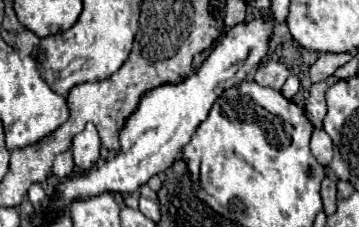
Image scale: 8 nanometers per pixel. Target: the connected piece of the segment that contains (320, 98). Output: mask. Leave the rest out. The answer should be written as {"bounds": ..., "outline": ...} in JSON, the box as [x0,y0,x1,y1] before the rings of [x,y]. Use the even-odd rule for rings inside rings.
{"bounds":[306,75,338,129],"outline":[[[330,75],[330,77],[326,77],[324,81],[318,81],[318,83],[314,83],[314,85],[310,87],[310,95],[308,95],[308,99],[306,99],[306,115],[308,115],[310,123],[312,123],[314,127],[318,127],[318,129],[322,127],[322,119],[324,119],[324,115],[326,115],[326,99],[324,99],[324,95],[326,95],[328,87],[330,87],[334,81],[338,81],[338,77],[336,77],[336,75]]]}

